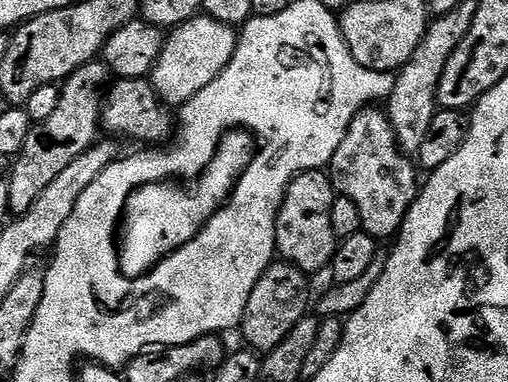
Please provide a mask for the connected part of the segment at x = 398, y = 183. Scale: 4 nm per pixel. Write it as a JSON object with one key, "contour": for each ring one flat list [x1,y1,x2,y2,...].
{"contour":[[379,106,360,108,353,122,349,122,345,138,341,138,341,146,337,146,329,165,336,193,353,198,361,213,363,231,376,242,398,237,399,227,421,191,420,181,415,181,415,172,417,168,412,157,399,148,387,113]]}

